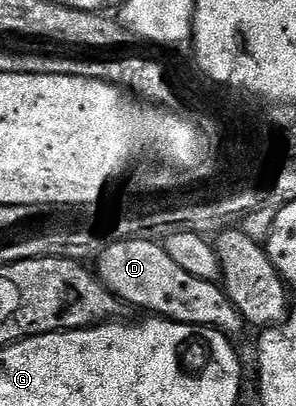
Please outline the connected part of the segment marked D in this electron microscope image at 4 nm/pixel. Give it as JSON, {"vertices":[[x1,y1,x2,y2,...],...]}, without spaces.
{"vertices":[[126,237,110,241,105,249,96,254,95,261,95,276,126,306,146,309,146,314,177,321,180,325,204,325,230,335,247,329,241,312,233,306,217,281,204,281,195,279,195,275,187,275,187,271,181,270,172,261,171,255,167,255,164,244,156,240]]}

